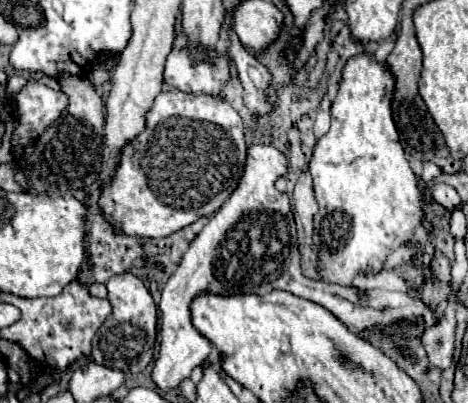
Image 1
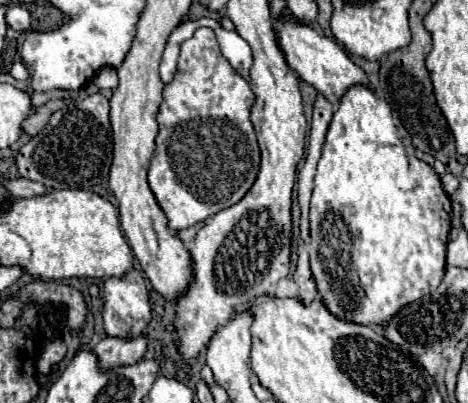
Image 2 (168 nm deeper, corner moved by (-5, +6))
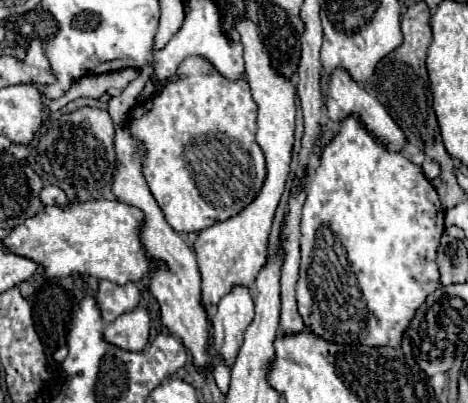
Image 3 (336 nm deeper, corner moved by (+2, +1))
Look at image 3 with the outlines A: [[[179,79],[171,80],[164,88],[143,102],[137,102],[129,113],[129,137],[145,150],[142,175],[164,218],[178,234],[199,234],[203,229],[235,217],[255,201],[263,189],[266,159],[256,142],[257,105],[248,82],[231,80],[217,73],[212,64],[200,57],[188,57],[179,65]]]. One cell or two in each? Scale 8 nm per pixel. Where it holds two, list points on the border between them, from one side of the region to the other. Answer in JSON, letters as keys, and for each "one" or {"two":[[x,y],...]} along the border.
{"A":"one"}

